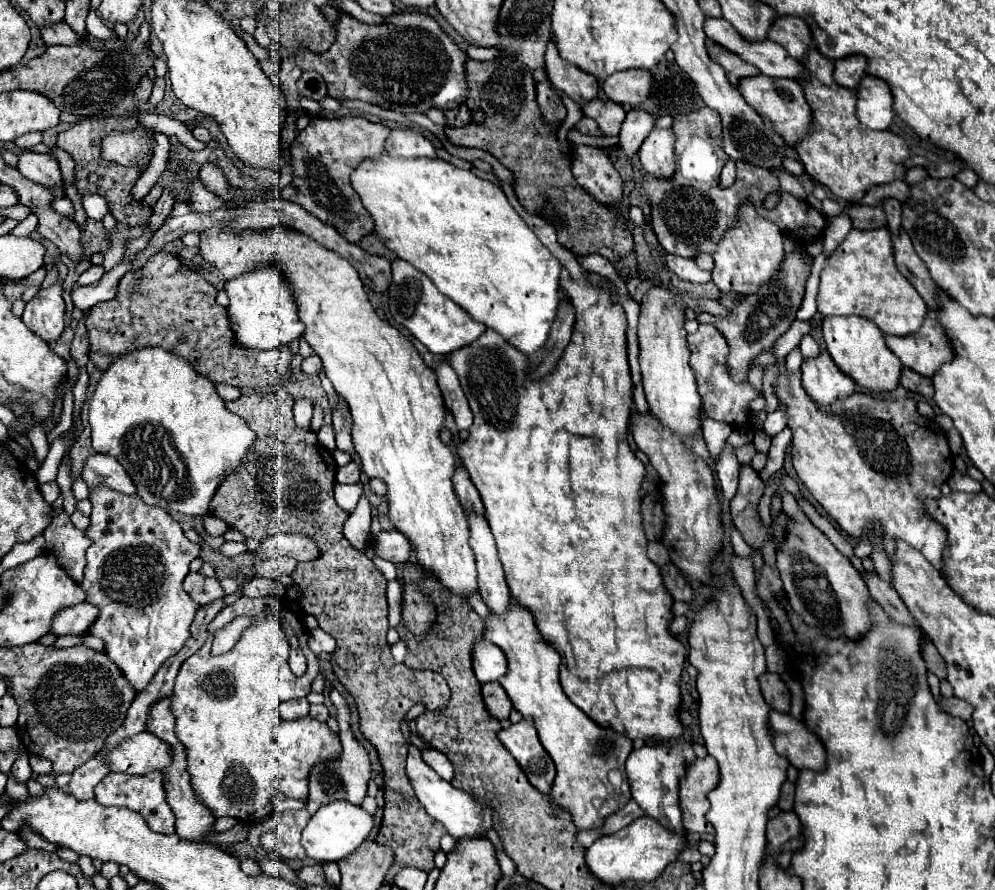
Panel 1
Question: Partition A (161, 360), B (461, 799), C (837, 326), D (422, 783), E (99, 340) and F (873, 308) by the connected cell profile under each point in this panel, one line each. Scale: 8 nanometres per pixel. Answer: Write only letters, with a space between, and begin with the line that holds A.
A
B D
C
E
F

